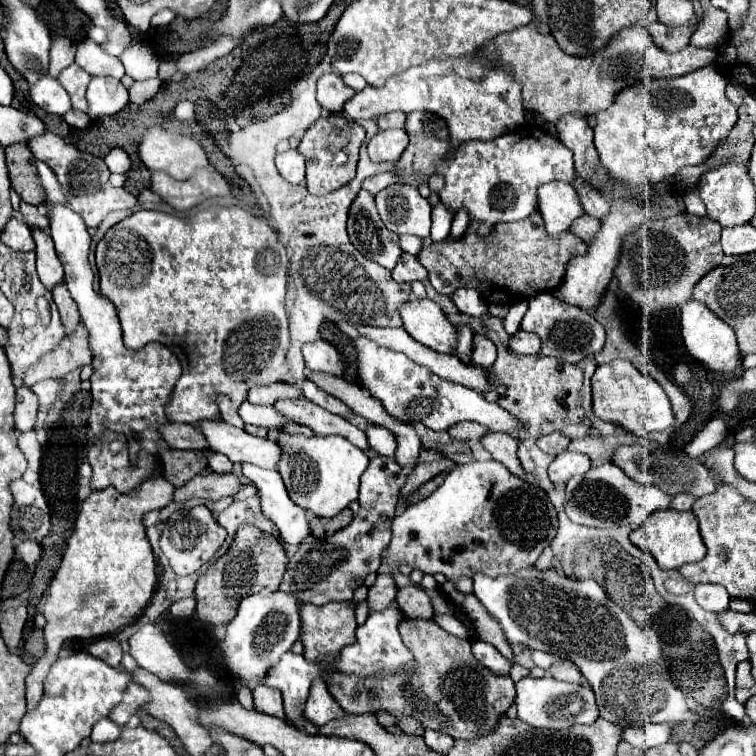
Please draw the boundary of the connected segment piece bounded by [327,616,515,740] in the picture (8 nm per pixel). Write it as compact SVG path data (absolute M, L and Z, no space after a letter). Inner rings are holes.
M402 616L399 632L417 660L417 672L413 676L379 674L371 678L335 672L327 678L327 688L339 706L349 714L375 714L385 710L393 716L411 716L425 728L449 734L457 740L473 740L493 732L515 698L511 676L493 674L475 660L469 640L451 636L435 620Z

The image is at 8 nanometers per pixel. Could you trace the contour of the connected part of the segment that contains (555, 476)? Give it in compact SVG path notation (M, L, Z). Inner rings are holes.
M565 450L557 454L555 460L549 464L549 478L553 480L553 484L561 484L577 474L585 474L589 468L591 468L591 462L585 454Z

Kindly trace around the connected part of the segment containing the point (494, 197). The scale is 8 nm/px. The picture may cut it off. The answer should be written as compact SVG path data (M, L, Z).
M525 124L495 140L463 142L437 164L437 174L445 176L445 188L439 198L453 212L465 206L473 220L487 224L529 218L537 212L537 188L541 184L575 180L571 150L533 124Z

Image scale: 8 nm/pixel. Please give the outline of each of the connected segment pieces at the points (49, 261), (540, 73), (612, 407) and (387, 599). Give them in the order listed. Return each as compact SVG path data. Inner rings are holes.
M33 230L33 236L35 236L35 252L37 252L37 274L43 282L43 286L47 290L53 290L53 286L61 284L63 282L63 264L55 252L55 246L53 246L53 240L47 232L41 232L41 230Z
M535 24L503 32L483 46L481 56L499 60L513 70L515 80L521 84L521 98L525 110L541 114L547 122L557 122L565 114L593 116L607 110L615 96L629 88L629 84L639 84L643 78L677 78L689 74L697 68L715 62L715 50L687 46L679 52L665 52L655 46L651 34L641 26L633 24L615 34L605 48L597 50L593 56L571 56L559 48L551 34L543 36L537 32Z
M611 360L609 364L597 366L593 378L593 414L605 422L619 424L627 432L647 436L649 432L665 430L673 424L673 410L663 388L647 374L639 372L627 360Z
M379 574L375 584L369 588L369 596L367 596L369 612L379 612L389 608L395 600L395 594L397 594L397 586L393 578L389 574Z

